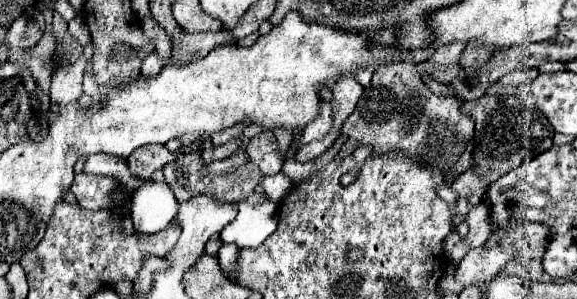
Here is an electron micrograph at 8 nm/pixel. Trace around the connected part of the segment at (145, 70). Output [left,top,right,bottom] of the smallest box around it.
[142,52,164,76]

